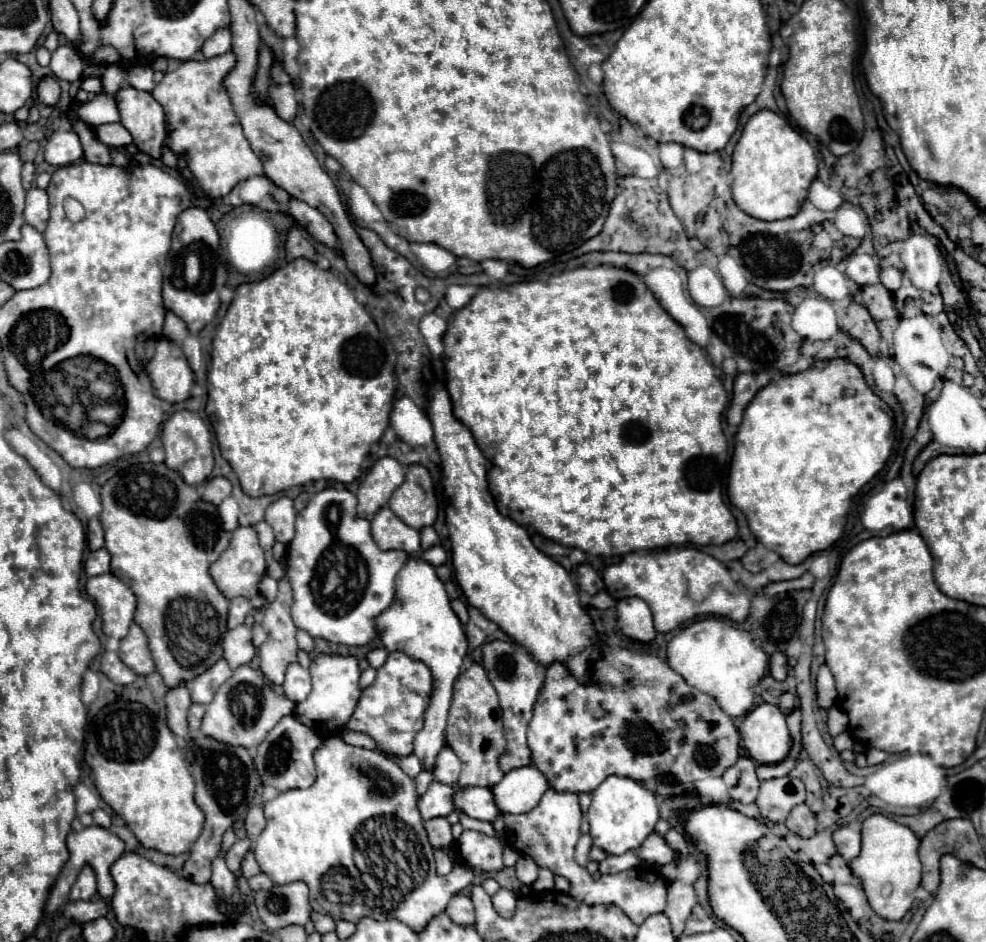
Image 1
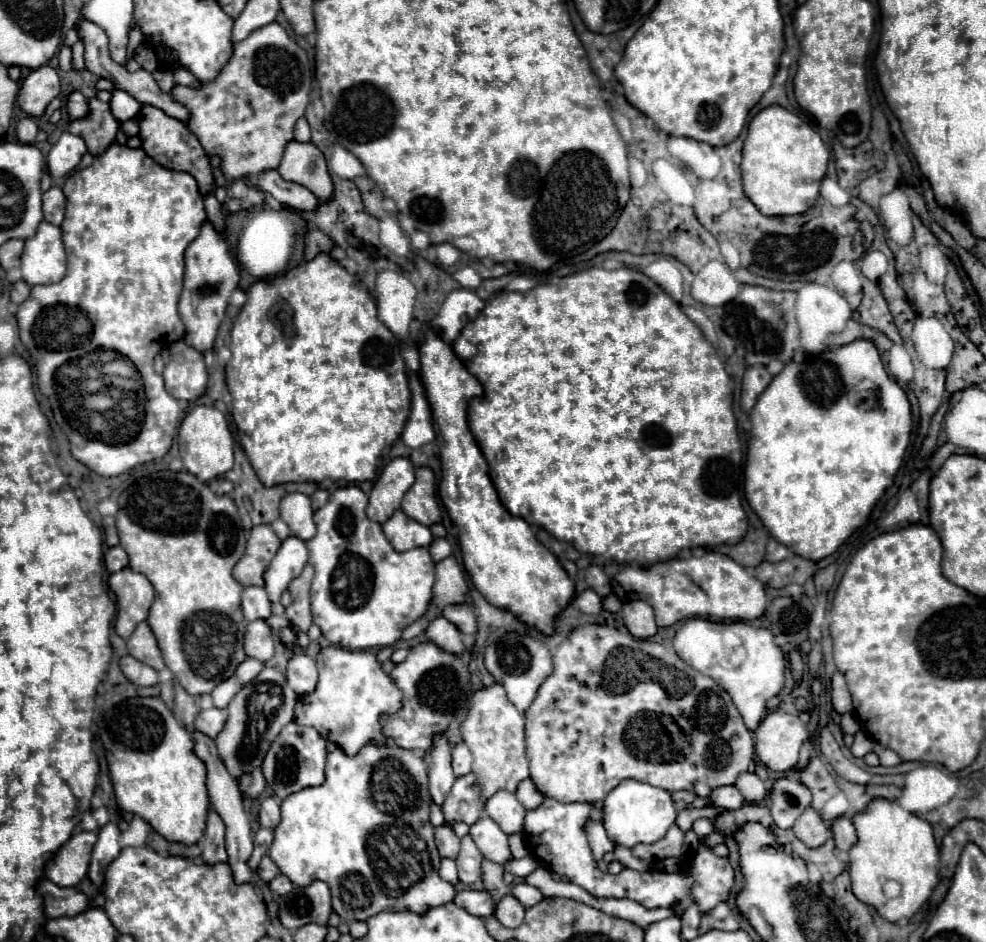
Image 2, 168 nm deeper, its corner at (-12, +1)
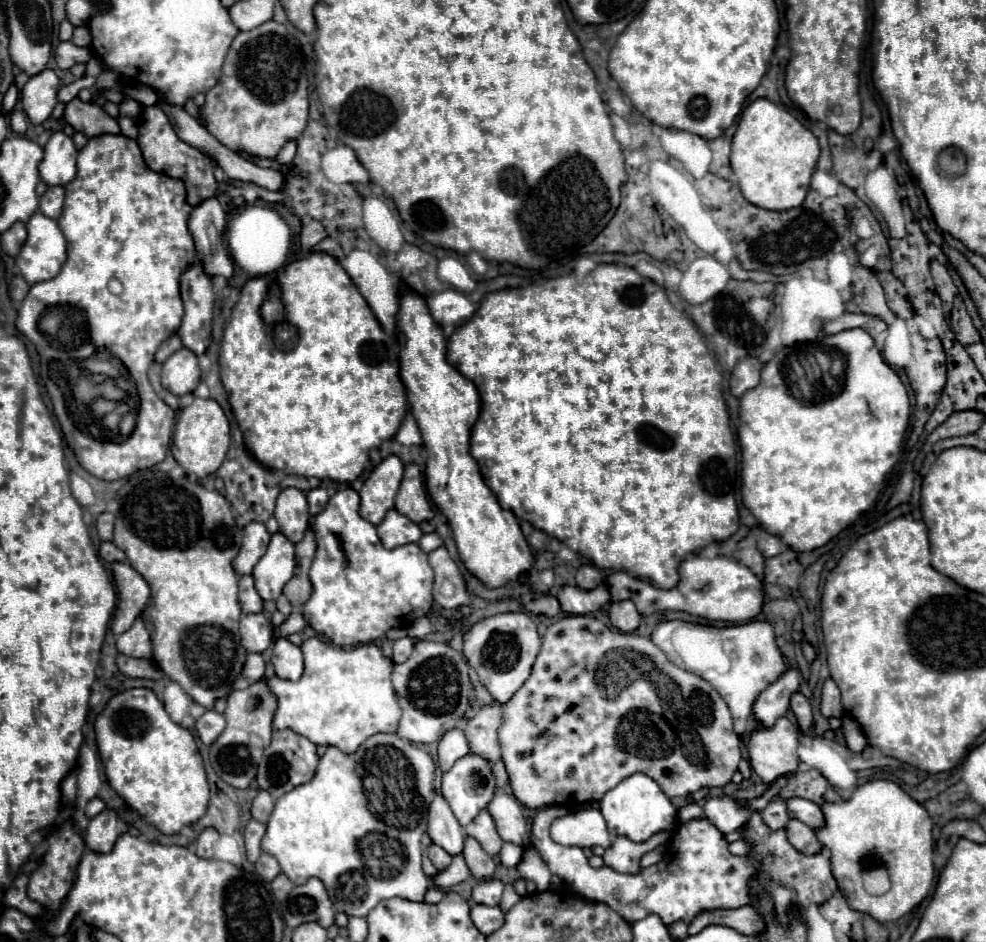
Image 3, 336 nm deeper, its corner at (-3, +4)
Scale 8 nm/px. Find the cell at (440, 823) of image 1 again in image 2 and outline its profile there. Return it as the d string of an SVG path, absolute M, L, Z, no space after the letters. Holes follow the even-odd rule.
M441 824L441 826L435 828L435 842L437 842L439 854L443 858L457 858L461 840L455 836L455 832L449 824Z

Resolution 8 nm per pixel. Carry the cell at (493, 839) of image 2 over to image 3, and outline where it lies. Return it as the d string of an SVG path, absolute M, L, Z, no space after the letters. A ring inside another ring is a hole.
M488 811L478 813L478 817L474 817L474 821L468 827L464 827L464 831L468 835L472 835L482 845L482 849L490 855L498 855L502 845L504 845L504 841L500 839L500 835L496 831L494 819Z

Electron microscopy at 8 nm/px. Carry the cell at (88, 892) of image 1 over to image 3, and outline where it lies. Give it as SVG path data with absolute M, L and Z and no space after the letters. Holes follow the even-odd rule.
M104 809L90 819L86 827L86 845L96 853L110 853L118 839L118 815L112 809Z

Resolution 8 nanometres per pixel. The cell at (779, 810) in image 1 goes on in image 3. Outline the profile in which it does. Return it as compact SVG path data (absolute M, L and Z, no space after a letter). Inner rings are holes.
M774 799L768 803L768 807L764 811L760 811L762 821L770 827L770 829L784 829L790 821L788 811L786 811L786 801L784 799Z

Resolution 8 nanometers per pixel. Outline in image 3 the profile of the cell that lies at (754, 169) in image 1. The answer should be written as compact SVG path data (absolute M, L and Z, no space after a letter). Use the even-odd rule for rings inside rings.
M756 99L742 111L738 121L738 129L732 137L730 165L742 195L750 203L770 211L786 211L802 205L810 189L810 177L816 169L818 155L820 147L812 131L786 109L768 99Z

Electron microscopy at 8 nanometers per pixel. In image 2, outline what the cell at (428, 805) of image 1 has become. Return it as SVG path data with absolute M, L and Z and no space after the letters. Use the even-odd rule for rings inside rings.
M473 774L455 780L447 800L441 804L441 812L447 822L465 822L471 826L479 820L483 804L479 800L479 786Z

